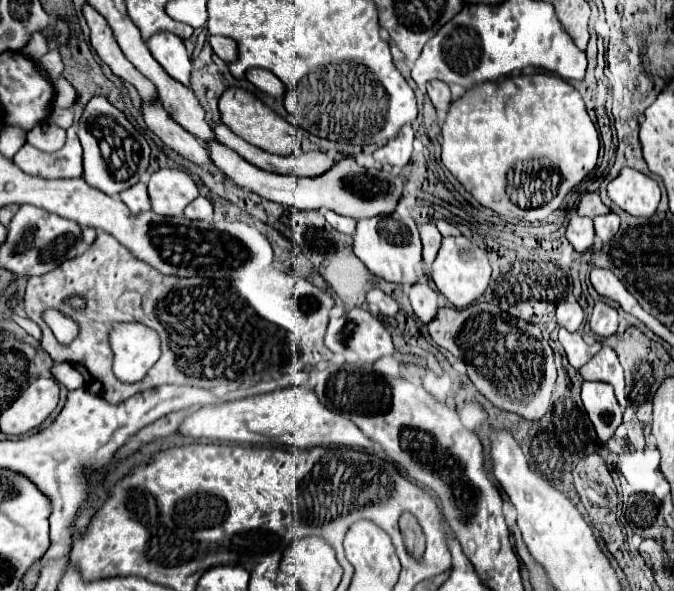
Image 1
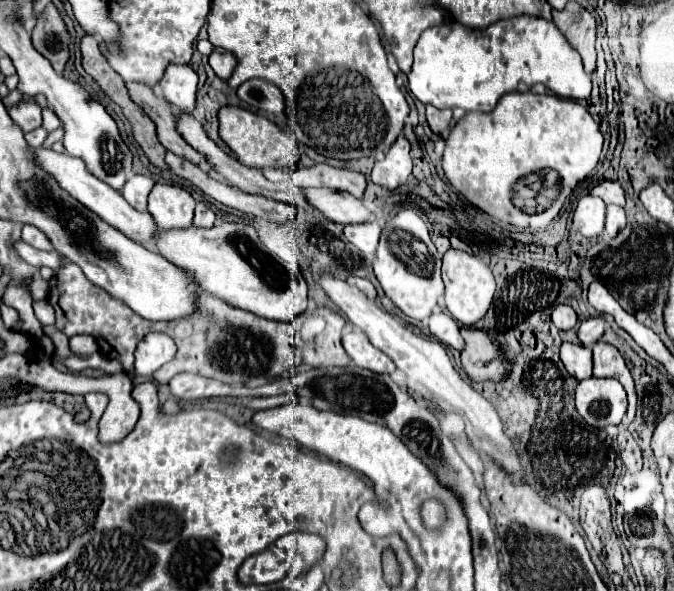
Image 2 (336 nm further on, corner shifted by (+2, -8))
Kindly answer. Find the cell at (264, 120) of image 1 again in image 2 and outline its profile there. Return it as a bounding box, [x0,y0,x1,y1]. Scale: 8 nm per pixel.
[219,106,299,170]

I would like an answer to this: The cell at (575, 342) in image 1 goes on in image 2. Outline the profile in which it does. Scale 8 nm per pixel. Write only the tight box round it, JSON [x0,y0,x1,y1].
[561,342,593,380]

